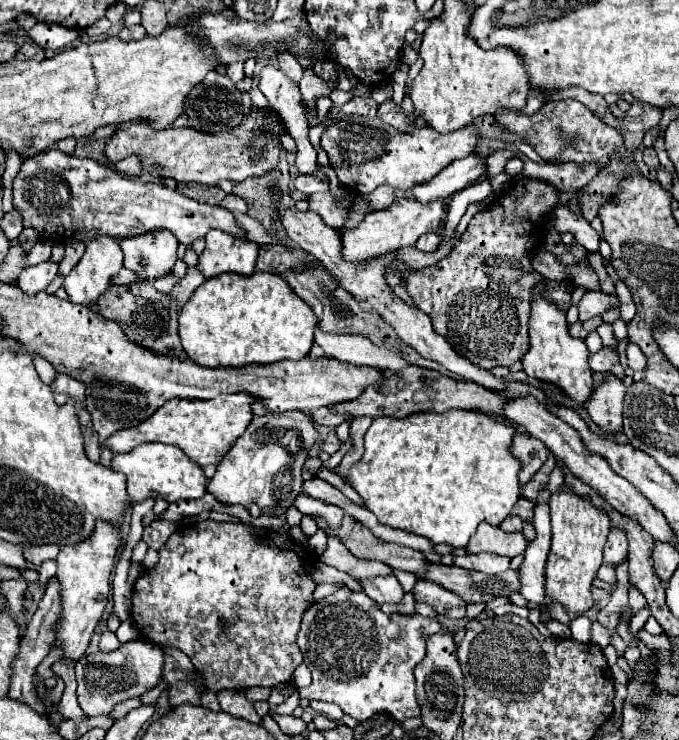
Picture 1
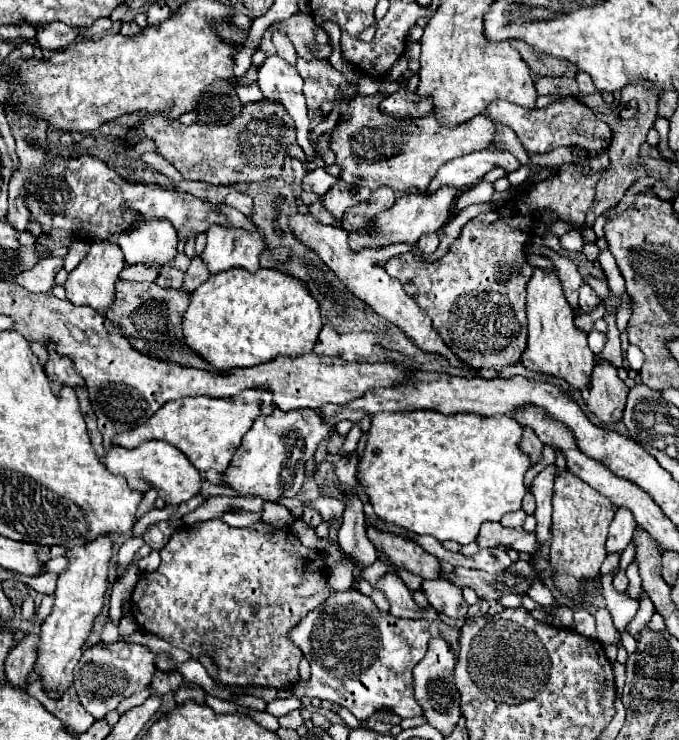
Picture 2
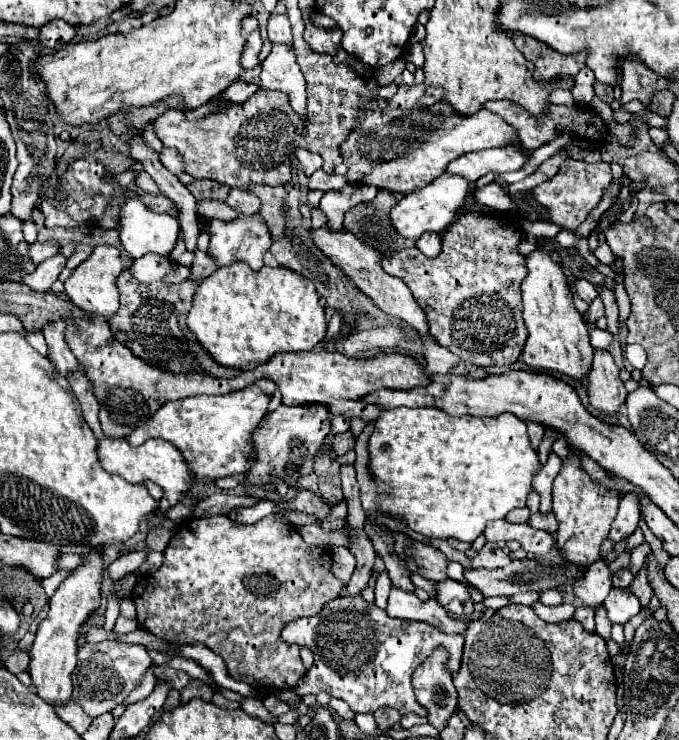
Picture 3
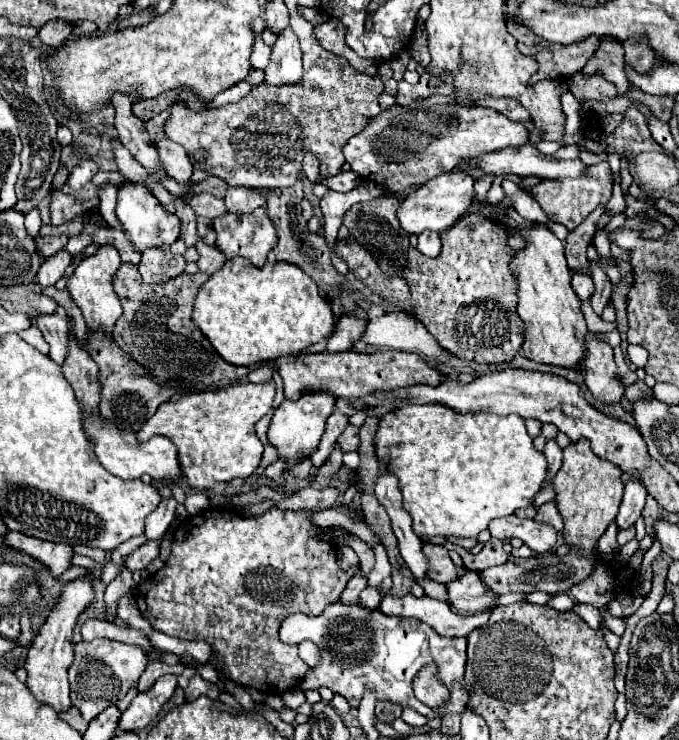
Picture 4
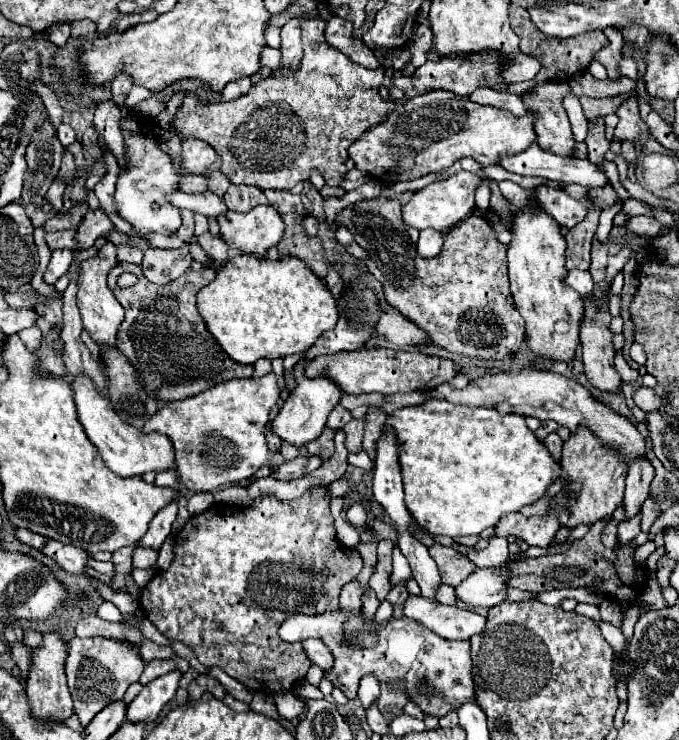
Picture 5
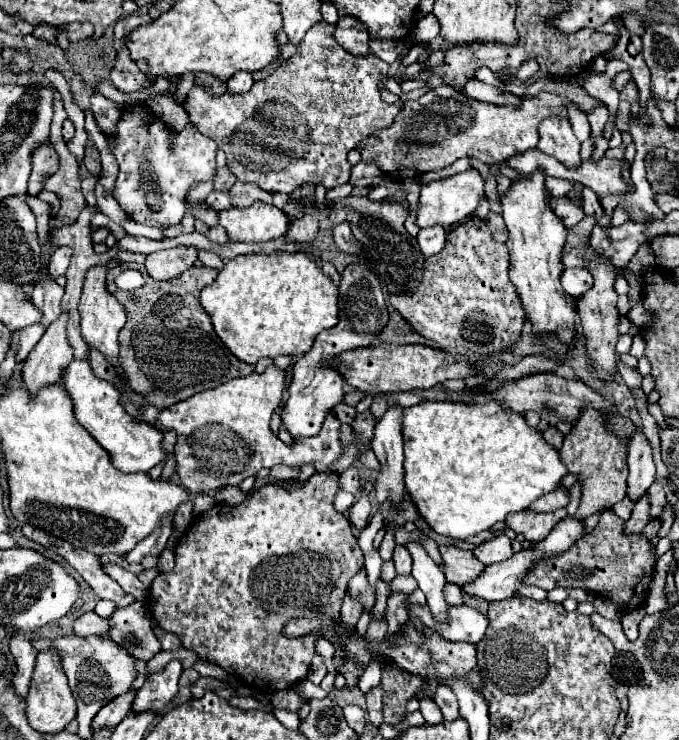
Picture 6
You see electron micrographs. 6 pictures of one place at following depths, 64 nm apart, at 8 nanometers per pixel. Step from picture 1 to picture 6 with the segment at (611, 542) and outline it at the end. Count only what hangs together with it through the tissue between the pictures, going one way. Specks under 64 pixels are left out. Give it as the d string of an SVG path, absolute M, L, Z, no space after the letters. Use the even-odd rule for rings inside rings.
M636 430L628 444L628 490L626 496L632 502L638 502L650 488L656 476L656 466L652 462L652 448L646 442L646 436Z

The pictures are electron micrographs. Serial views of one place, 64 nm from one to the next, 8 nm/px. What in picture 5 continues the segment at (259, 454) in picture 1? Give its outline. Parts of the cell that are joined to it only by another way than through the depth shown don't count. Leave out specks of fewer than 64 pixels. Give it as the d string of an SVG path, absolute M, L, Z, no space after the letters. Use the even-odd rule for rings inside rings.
M300 360L296 364L296 372L294 374L296 374L296 390L284 400L278 416L270 424L270 430L282 442L290 442L296 448L304 448L304 446L308 446L312 440L316 440L324 432L326 418L328 418L330 410L338 404L342 392L340 392L340 388L336 384L326 380L324 376L318 376L314 380L304 378L304 360Z

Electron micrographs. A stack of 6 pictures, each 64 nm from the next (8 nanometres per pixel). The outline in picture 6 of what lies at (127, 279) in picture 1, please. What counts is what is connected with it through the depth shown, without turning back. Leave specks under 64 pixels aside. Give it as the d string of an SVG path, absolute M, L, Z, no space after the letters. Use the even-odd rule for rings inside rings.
M176 246L170 250L158 250L146 256L146 270L154 280L172 280L186 272L196 262L196 248Z

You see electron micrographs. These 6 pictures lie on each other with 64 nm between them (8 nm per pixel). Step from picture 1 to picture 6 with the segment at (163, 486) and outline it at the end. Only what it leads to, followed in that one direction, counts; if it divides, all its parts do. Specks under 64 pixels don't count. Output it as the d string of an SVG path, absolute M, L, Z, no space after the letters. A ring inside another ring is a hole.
M72 360L64 372L64 380L68 380L68 394L74 402L74 414L76 420L90 432L94 440L100 442L102 448L106 448L108 456L114 462L114 468L118 468L124 474L132 472L148 472L152 466L166 460L166 450L162 448L164 434L150 424L134 422L128 414L124 414L124 408L118 404L120 392L114 384L100 380L94 376L88 362Z

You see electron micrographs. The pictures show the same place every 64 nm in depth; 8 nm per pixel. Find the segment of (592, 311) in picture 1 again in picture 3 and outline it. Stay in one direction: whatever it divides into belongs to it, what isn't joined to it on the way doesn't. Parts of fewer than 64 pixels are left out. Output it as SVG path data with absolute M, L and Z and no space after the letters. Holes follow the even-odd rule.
M578 280L578 282L576 282L576 292L578 292L578 296L580 296L584 302L588 302L588 304L598 296L594 284L590 284L588 280Z

